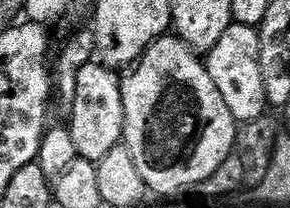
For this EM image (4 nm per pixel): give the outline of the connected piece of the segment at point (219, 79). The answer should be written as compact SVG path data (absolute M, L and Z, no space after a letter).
M231 22L228 28L223 30L223 35L215 42L215 46L206 53L205 61L216 90L222 95L227 110L237 123L251 121L264 113L267 106L265 82L260 66L259 33L254 25Z

